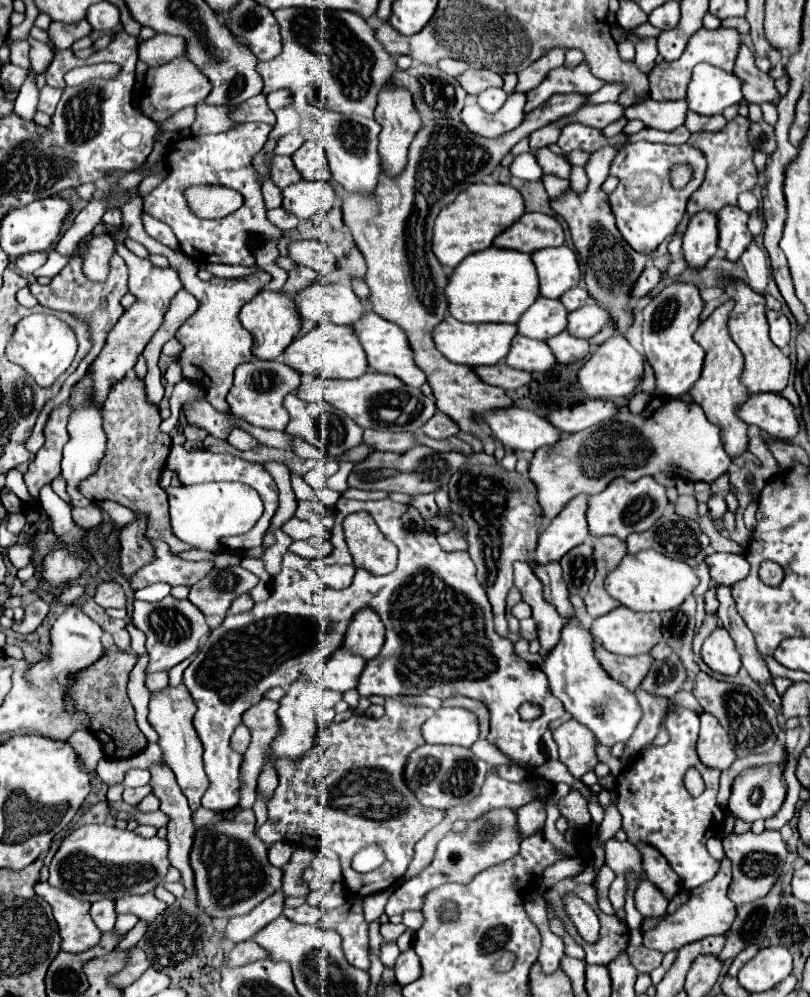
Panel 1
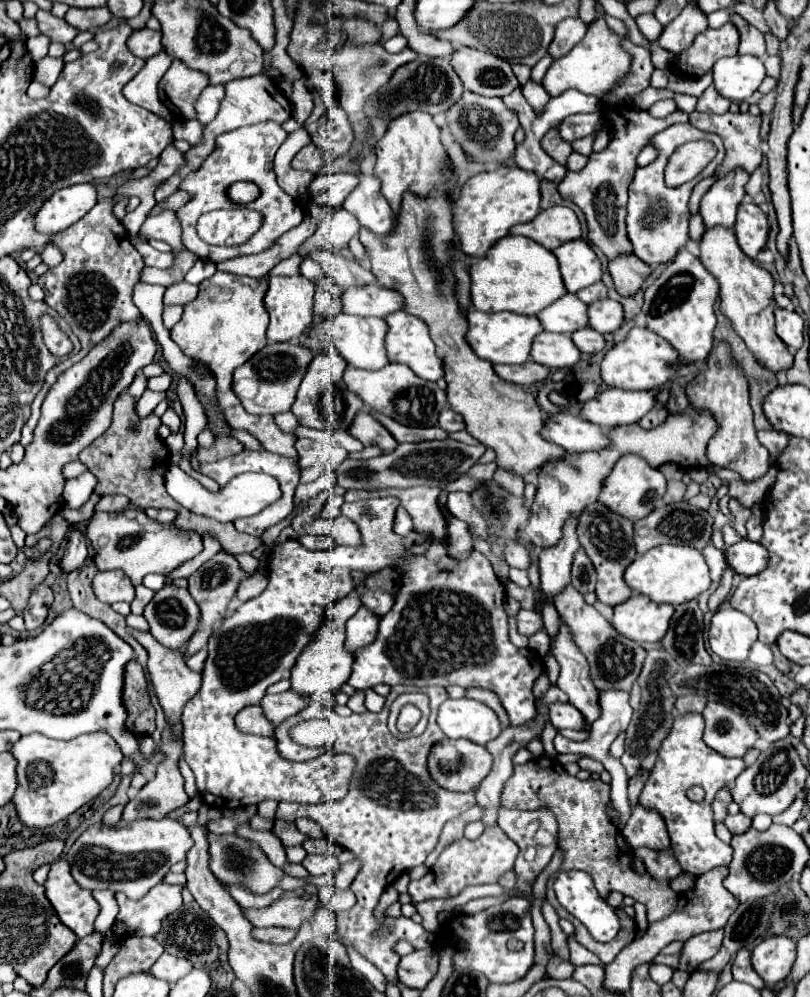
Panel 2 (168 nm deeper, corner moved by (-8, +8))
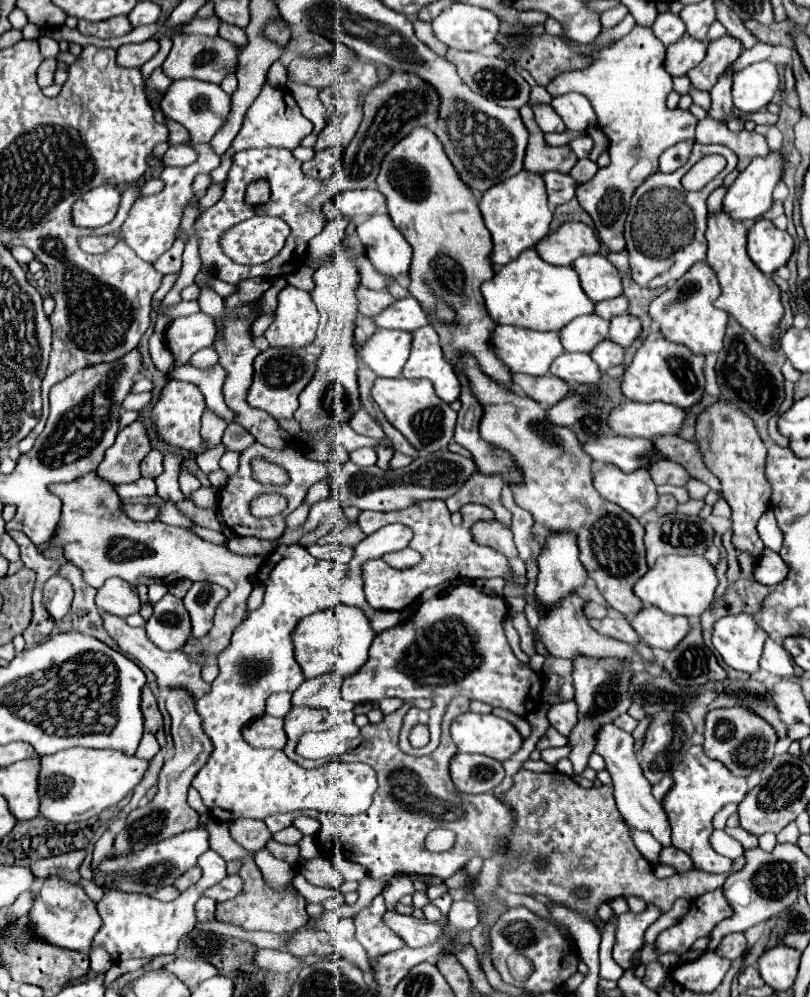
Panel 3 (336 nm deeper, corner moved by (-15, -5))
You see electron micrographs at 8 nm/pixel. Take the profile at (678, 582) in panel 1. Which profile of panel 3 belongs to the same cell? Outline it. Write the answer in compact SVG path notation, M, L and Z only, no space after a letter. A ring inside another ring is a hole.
M666 555L656 561L648 573L638 579L634 585L634 593L648 605L662 609L668 615L682 615L682 617L698 617L702 615L714 599L714 591L718 587L718 577L714 567L700 555L680 557L680 555Z

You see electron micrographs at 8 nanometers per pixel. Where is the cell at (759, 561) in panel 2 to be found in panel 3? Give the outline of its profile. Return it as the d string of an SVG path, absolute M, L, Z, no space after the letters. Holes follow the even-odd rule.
M764 549L764 553L760 555L760 559L754 563L754 581L774 587L780 581L784 581L788 567L782 561L782 557L778 553L774 553L772 549Z

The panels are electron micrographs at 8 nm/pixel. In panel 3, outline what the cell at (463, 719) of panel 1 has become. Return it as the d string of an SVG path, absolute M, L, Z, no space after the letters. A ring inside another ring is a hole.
M462 713L452 721L450 735L460 753L480 753L498 761L506 761L522 745L518 731L492 713Z

